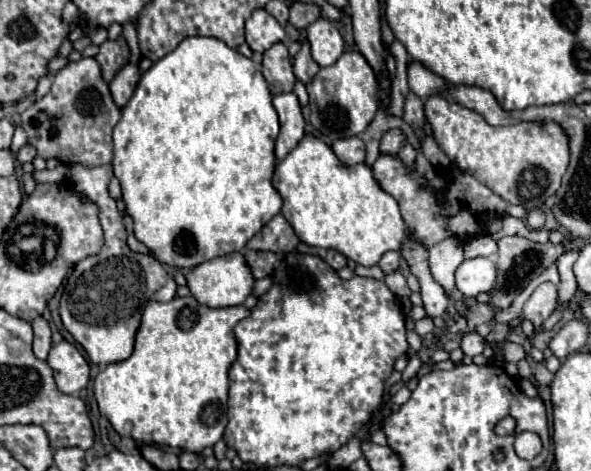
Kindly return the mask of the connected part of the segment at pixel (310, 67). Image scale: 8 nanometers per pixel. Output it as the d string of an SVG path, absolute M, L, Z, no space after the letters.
M300 29L298 33L300 33L300 51L294 57L294 73L296 73L296 79L300 79L302 83L308 83L318 73L320 67L310 55L310 45L306 41L306 29Z

